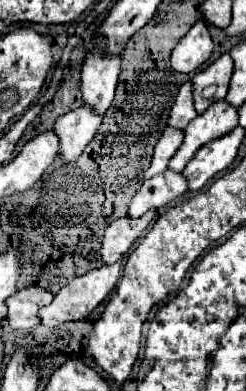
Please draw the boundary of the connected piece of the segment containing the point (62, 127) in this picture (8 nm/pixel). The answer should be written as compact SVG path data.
M83 105L61 115L53 127L53 131L59 137L61 155L67 161L73 161L75 157L79 157L83 153L85 145L97 133L101 121L103 121L101 115L95 115L95 111L91 111L91 107L83 107Z

